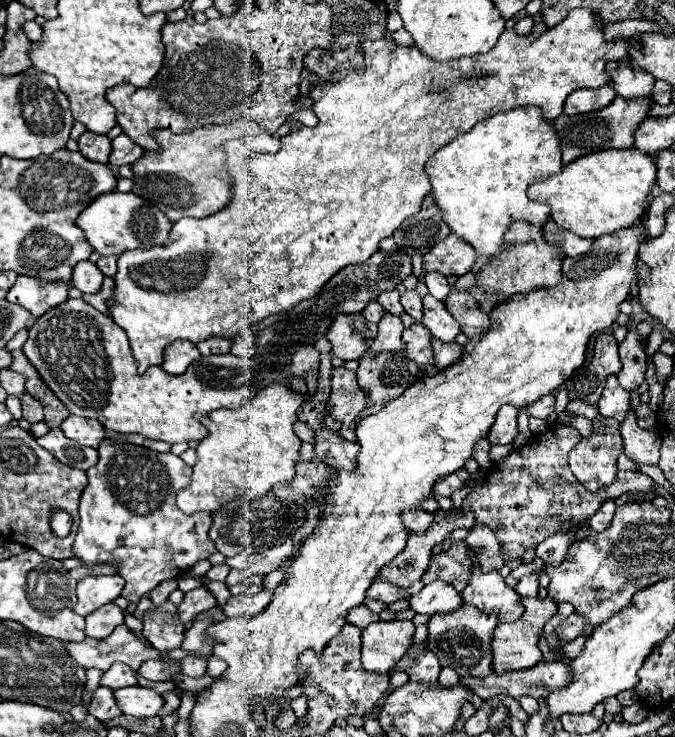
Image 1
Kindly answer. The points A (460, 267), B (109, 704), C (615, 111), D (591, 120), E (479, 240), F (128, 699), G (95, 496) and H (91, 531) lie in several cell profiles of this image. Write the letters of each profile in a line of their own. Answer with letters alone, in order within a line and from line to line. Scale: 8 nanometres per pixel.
A
B
C D
E
F
G H

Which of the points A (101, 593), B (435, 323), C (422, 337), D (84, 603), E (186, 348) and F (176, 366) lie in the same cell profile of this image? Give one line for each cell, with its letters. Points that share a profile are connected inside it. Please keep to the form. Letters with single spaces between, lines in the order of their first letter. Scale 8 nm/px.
A D
B
C
E F

